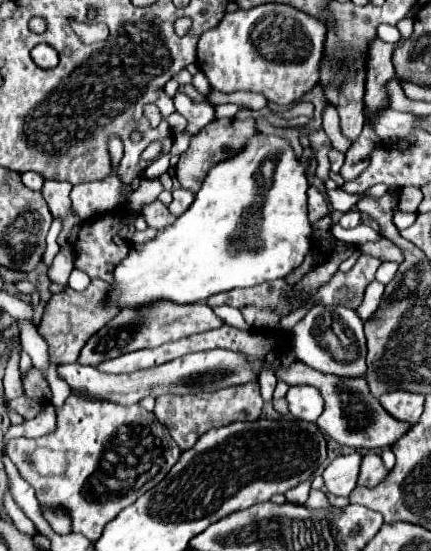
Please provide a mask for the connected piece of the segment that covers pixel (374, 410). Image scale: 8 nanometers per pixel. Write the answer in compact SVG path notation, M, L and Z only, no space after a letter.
M294 361L288 369L280 367L276 375L286 383L308 383L320 389L326 407L324 413L318 417L316 425L340 445L348 445L354 449L384 449L392 447L412 427L410 423L402 423L388 415L388 411L382 409L380 401L370 393L370 387L364 379L340 379L334 375L324 375L320 371L304 367L304 363L300 361Z

